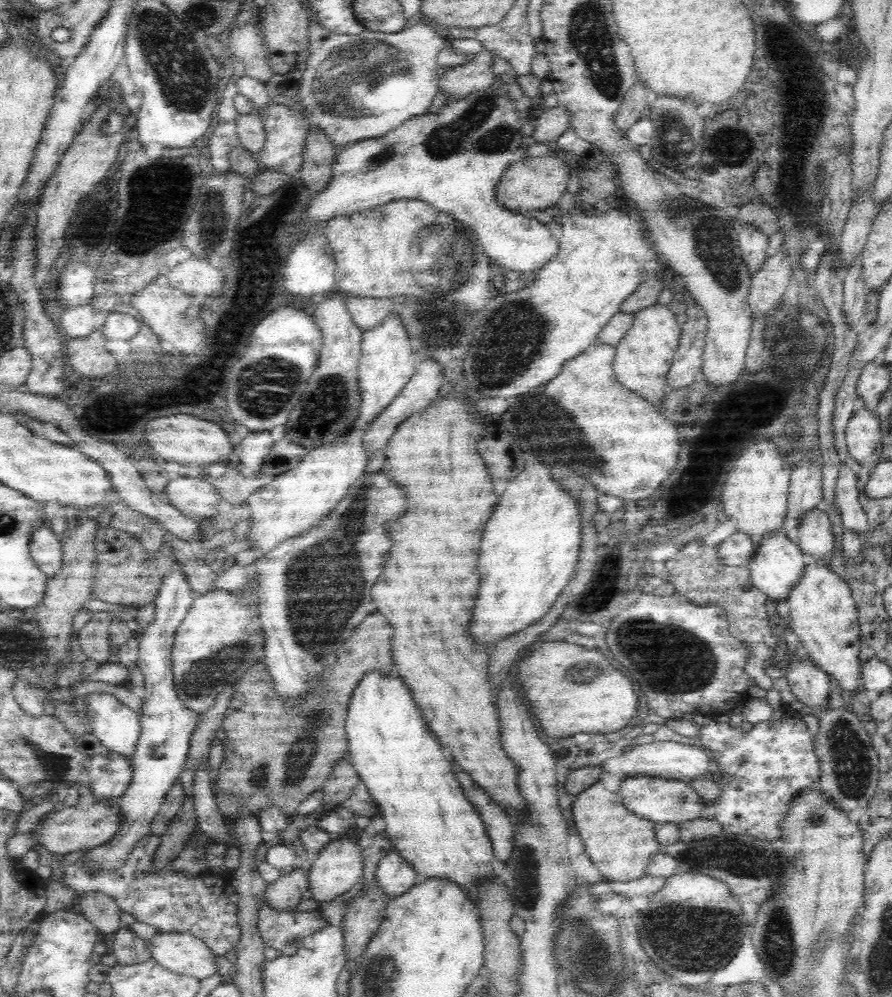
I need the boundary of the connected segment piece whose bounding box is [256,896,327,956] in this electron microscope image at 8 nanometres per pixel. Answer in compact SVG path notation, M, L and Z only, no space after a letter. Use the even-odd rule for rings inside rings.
M260 896L258 910L258 931L266 948L276 949L281 955L297 952L302 940L318 932L326 924L319 909L311 913L292 910L274 910L265 898Z

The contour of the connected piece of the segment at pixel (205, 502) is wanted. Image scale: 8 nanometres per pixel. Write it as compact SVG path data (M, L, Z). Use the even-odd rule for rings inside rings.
M177 477L169 480L164 491L169 504L180 512L190 512L196 518L212 518L218 514L222 498L207 480Z

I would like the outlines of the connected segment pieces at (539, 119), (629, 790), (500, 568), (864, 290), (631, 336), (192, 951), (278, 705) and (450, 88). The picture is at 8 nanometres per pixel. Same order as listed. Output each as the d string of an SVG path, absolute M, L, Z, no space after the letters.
M561 106L538 107L533 124L535 130L532 134L532 141L542 143L558 140L564 132L571 128L569 112Z
M632 774L622 780L618 794L630 813L655 824L671 823L680 826L690 820L702 818L705 809L704 801L692 785L657 776Z
M538 457L527 458L524 470L514 480L510 480L506 490L498 498L500 502L492 518L488 520L482 536L478 558L482 580L478 600L472 608L474 616L470 618L470 634L474 636L474 640L482 640L486 646L496 646L508 636L538 622L550 611L573 575L581 543L581 520L576 499L565 492L556 480L551 479L546 463Z
M861 255L856 256L852 266L845 272L843 280L842 317L856 333L869 327L866 322L866 296L871 290L863 283L861 275Z
M656 303L632 314L634 321L626 336L616 346L613 365L619 384L630 392L636 392L656 405L670 392L667 372L673 362L681 338L681 324L668 306Z
M159 933L149 942L151 958L169 971L198 980L216 973L215 955L197 937L188 933Z
M378 612L369 614L368 618L346 637L344 644L336 651L336 662L321 672L317 678L321 680L313 689L301 692L297 705L284 702L276 694L274 683L268 674L266 663L256 663L254 668L238 680L228 708L226 709L221 730L223 738L223 759L215 779L215 800L221 817L229 828L241 816L250 813L258 817L263 811L276 807L292 818L297 814L298 806L316 790L322 790L324 782L330 776L330 770L349 754L348 741L345 733L345 718L348 704L358 682L372 670L382 674L391 674L393 657L391 656L390 640L392 630L386 618Z
M486 50L479 52L465 65L444 72L444 78L438 79L438 90L456 99L469 92L489 87L498 80L492 73L492 53Z

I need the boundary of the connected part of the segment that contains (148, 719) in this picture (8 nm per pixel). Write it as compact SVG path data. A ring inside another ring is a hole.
M175 560L165 574L156 596L156 613L152 624L144 634L135 632L139 638L137 666L144 675L143 704L139 712L141 732L134 754L130 756L132 776L130 786L120 800L122 824L118 834L104 845L83 854L80 862L84 867L94 867L102 871L122 869L129 860L138 842L151 835L151 825L162 807L166 793L178 782L189 752L190 739L197 726L198 716L178 698L172 675L172 646L178 626L188 615L194 600L194 592L186 580L181 564Z

